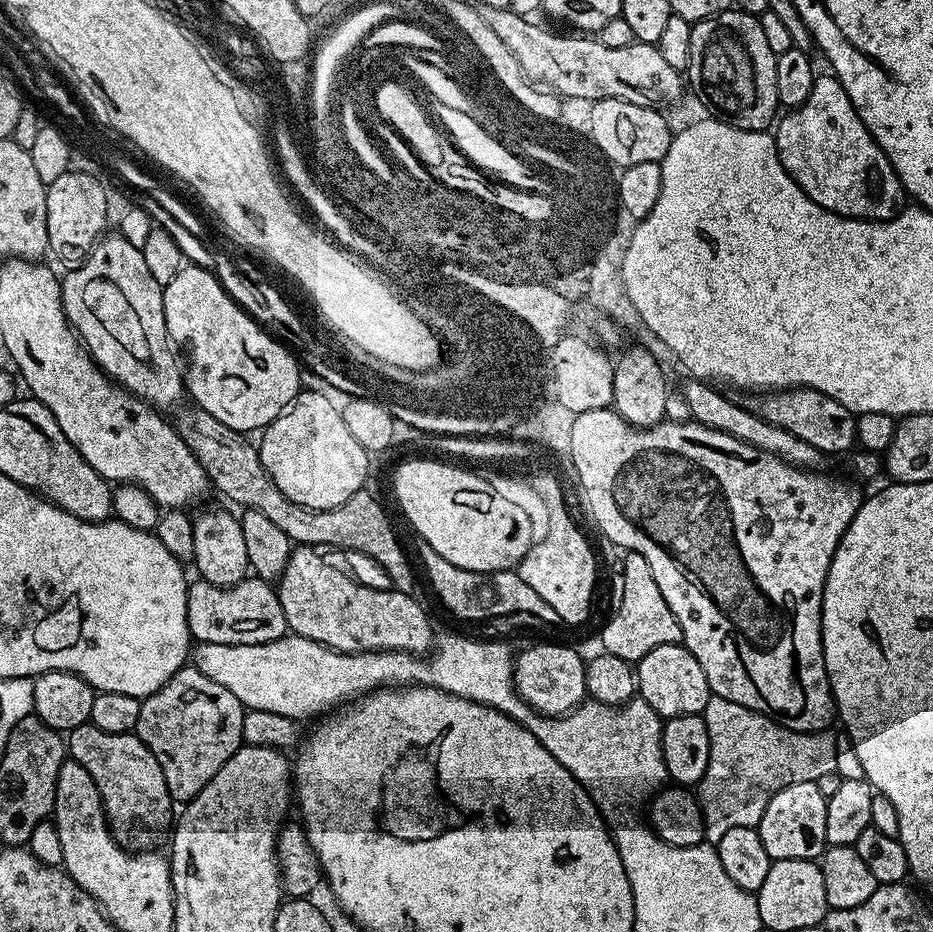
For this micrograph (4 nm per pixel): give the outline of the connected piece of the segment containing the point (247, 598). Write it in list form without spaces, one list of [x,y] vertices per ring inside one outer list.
[[[199,578],[188,585],[188,635],[202,644],[261,644],[274,642],[288,632],[279,591],[269,581],[245,578],[235,588],[219,588]]]

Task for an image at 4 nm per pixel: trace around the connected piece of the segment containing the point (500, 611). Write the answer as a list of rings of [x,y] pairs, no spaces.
[[[417,543],[416,552],[424,563],[424,572],[428,575],[428,584],[432,592],[444,603],[448,612],[453,612],[460,620],[487,620],[493,622],[500,616],[530,614],[541,619],[545,626],[557,623],[551,606],[546,606],[542,598],[532,587],[522,582],[519,571],[507,572],[475,572],[462,570],[462,566],[454,566],[454,562],[446,562],[442,554],[438,554],[429,544]]]

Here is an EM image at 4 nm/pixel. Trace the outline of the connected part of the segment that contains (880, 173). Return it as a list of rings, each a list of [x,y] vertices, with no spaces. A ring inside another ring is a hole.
[[[817,75],[814,86],[810,86],[810,98],[802,106],[779,117],[774,128],[778,158],[790,178],[818,206],[857,220],[894,218],[906,204],[902,182],[858,118],[844,87],[835,75],[827,75]]]

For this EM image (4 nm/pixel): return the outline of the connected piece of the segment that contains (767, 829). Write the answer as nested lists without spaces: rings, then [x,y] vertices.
[[[794,782],[770,798],[766,814],[762,814],[758,831],[766,854],[774,860],[816,860],[823,857],[826,838],[826,806],[828,797],[818,790],[816,782]]]

